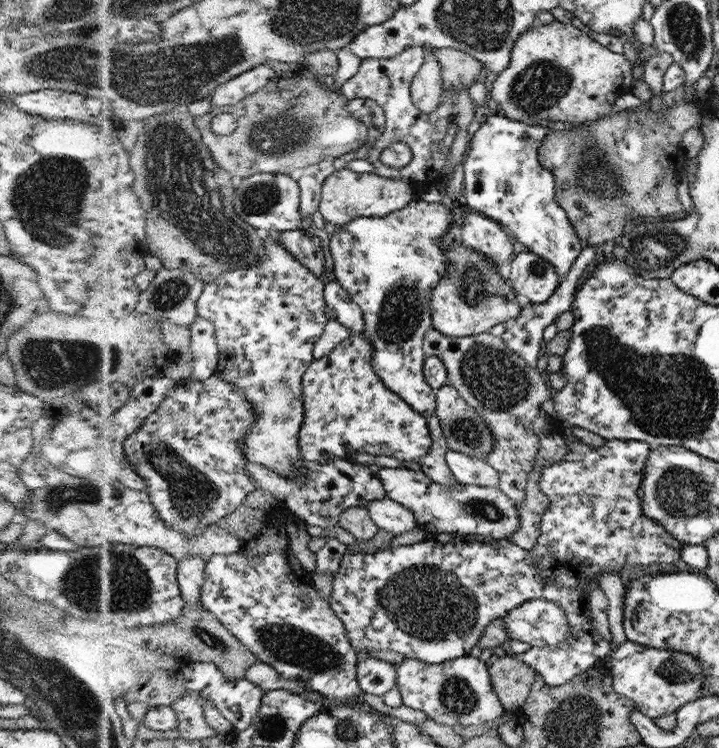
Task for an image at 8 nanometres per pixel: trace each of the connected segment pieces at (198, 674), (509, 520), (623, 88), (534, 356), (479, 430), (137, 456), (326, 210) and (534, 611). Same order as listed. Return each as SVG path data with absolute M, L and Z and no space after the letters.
M194 662L183 669L187 678L189 690L202 692L222 711L224 718L232 721L236 731L244 732L253 724L254 718L261 713L266 689L259 684L248 680L246 677L240 680L229 680L224 672L212 662Z
M405 466L401 468L381 468L376 476L381 480L382 486L386 491L387 497L390 499L394 499L396 502L403 504L406 508L411 509L411 512L415 512L415 517L421 528L425 528L426 526L435 528L438 530L438 533L464 533L465 535L482 535L489 536L490 538L500 539L508 539L511 537L511 534L514 534L518 530L519 527L519 514L518 514L518 505L511 498L508 498L504 492L502 492L497 486L476 486L474 484L470 485L462 485L457 484L456 486L447 486L444 488L441 484L430 480L422 471L414 471L412 469L408 469Z
M555 20L546 25L537 23L516 39L510 66L497 74L489 93L498 107L498 114L511 120L523 121L528 125L541 120L581 125L586 121L596 121L615 110L619 96L630 92L632 80L630 62L624 55L610 51L574 25Z
M584 246L582 254L575 261L575 264L572 264L570 272L563 277L559 277L559 288L546 303L530 303L521 306L522 311L520 311L520 314L510 322L506 322L506 330L500 336L501 339L506 342L509 349L523 356L523 359L532 368L537 369L538 352L540 352L543 342L542 330L549 324L552 324L561 312L571 310L575 294L577 293L576 284L578 284L578 278L584 274L586 266L596 258L598 251L599 248Z
M450 384L435 390L435 414L440 419L444 438L447 438L449 450L461 452L471 457L486 459L494 451L495 437L490 424L464 401L462 394Z
M217 374L201 381L185 381L180 386L174 387L172 394L168 394L168 398L158 407L158 410L148 417L148 420L139 428L138 432L135 432L125 442L125 449L127 450L127 457L130 464L133 465L135 471L141 474L149 484L149 492L151 493L152 500L155 503L155 507L158 509L160 516L171 524L172 528L176 530L183 530L187 532L191 538L195 538L199 532L205 532L208 527L213 524L218 524L220 520L226 516L230 516L233 512L236 512L242 502L252 494L259 490L257 480L255 476L250 472L247 456L245 455L245 440L251 433L251 428L258 422L259 416L255 410L255 406L252 400L248 400L247 396L244 396L244 392L236 390L236 387L224 380Z
M352 170L336 172L328 178L323 192L321 212L336 226L344 226L360 217L380 217L390 215L408 206L418 197L412 191L410 183L400 179L390 179L374 172L359 174Z
M530 600L514 608L503 619L510 640L518 640L531 647L559 646L568 641L570 626L567 614L560 605L544 600Z

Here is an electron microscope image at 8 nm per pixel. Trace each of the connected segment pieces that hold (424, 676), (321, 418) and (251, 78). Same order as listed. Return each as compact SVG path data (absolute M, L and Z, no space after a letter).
M476 652L441 664L405 659L396 668L396 684L404 706L422 710L425 717L439 724L455 729L486 724L495 721L505 711L493 691L488 666L477 658Z
M361 336L345 340L335 351L316 359L304 381L307 418L300 433L306 460L324 464L329 457L351 458L357 452L418 461L434 441L426 417L395 393L372 368L372 347Z
M267 64L254 67L251 71L220 85L213 96L213 105L214 107L237 105L276 78L276 72Z

